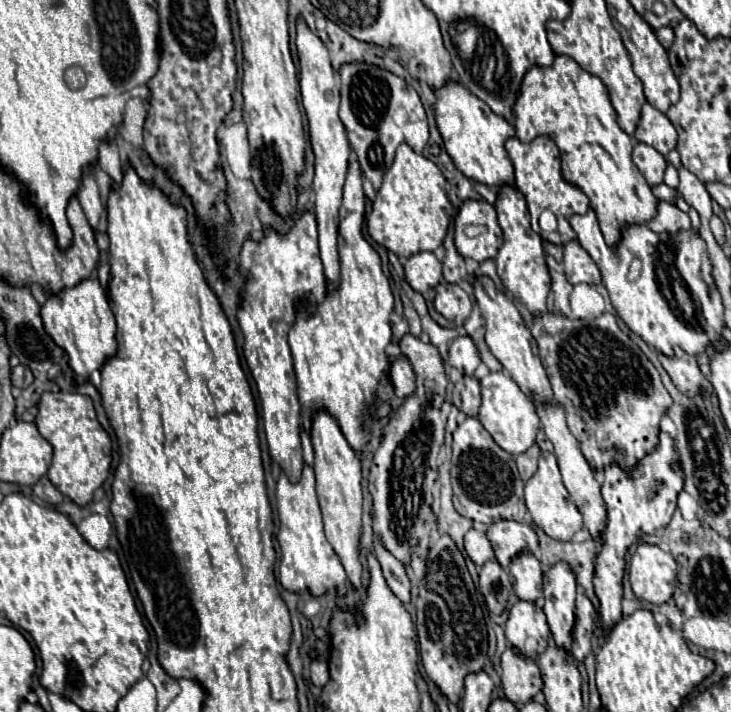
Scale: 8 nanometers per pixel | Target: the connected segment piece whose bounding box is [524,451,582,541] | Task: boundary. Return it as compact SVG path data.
M548 451L540 453L538 471L524 485L524 499L526 499L526 509L532 515L532 521L538 527L542 527L542 531L546 535L550 535L552 539L570 541L572 535L582 529L582 515L576 509L576 505L572 503L572 499L570 499L570 495L562 483L554 453L548 453Z

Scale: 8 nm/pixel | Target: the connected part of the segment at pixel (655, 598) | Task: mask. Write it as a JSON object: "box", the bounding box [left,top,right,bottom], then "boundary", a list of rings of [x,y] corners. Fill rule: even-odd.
{"box":[630,545,678,605],"boundary":[[[638,545],[630,561],[630,585],[638,599],[652,605],[666,603],[676,585],[678,565],[674,557],[656,545]]]}

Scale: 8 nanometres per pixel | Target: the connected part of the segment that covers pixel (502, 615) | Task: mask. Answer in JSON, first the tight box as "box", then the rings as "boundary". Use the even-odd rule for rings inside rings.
{"box":[480,559,518,625],"boundary":[[[496,559],[482,565],[480,591],[486,599],[490,619],[498,625],[504,625],[508,619],[508,611],[518,601],[518,597],[514,595],[510,575],[498,565]]]}

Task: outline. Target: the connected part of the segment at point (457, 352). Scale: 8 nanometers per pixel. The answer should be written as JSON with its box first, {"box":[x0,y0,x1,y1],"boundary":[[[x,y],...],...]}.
{"box":[448,335,480,375],"boundary":[[[468,335],[464,337],[456,337],[450,345],[448,351],[448,361],[452,367],[456,367],[462,375],[474,375],[476,367],[480,365],[480,355],[476,351],[476,345],[472,343],[472,339]]]}

